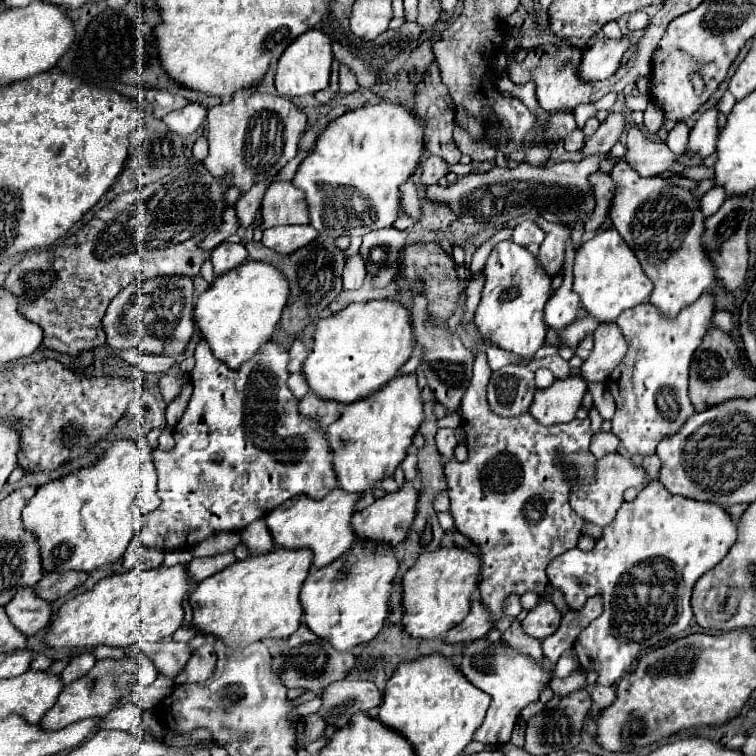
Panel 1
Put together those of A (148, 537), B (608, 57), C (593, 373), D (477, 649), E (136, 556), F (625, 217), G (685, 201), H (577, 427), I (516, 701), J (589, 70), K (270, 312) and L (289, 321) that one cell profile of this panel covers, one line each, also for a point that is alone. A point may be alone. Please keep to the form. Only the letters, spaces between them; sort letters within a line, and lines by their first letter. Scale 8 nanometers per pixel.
A
B J
C
D I
E
F G
H
K
L

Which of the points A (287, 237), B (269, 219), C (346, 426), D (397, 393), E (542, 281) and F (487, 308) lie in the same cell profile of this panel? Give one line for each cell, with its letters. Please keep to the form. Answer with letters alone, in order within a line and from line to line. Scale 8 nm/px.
A
B
C D
E F

